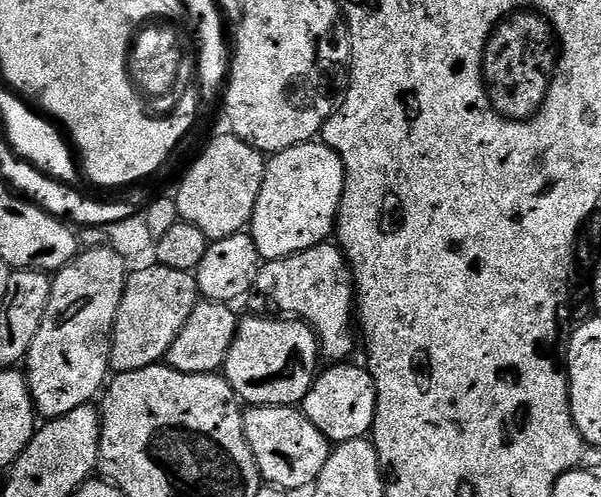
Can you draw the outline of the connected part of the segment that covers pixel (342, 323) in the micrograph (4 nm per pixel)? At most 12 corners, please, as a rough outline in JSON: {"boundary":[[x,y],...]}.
{"boundary":[[337,245],[263,261],[255,315],[289,316],[321,357],[354,350],[356,287]]}

